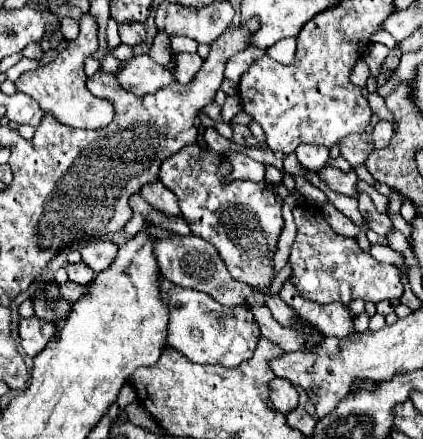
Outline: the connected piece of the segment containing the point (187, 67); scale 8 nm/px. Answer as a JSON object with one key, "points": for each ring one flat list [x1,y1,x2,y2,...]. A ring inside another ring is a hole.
{"points":[[175,54,175,66,173,66,173,74,177,78,177,82,187,84,193,80,193,76,199,72,203,60,199,54]]}

